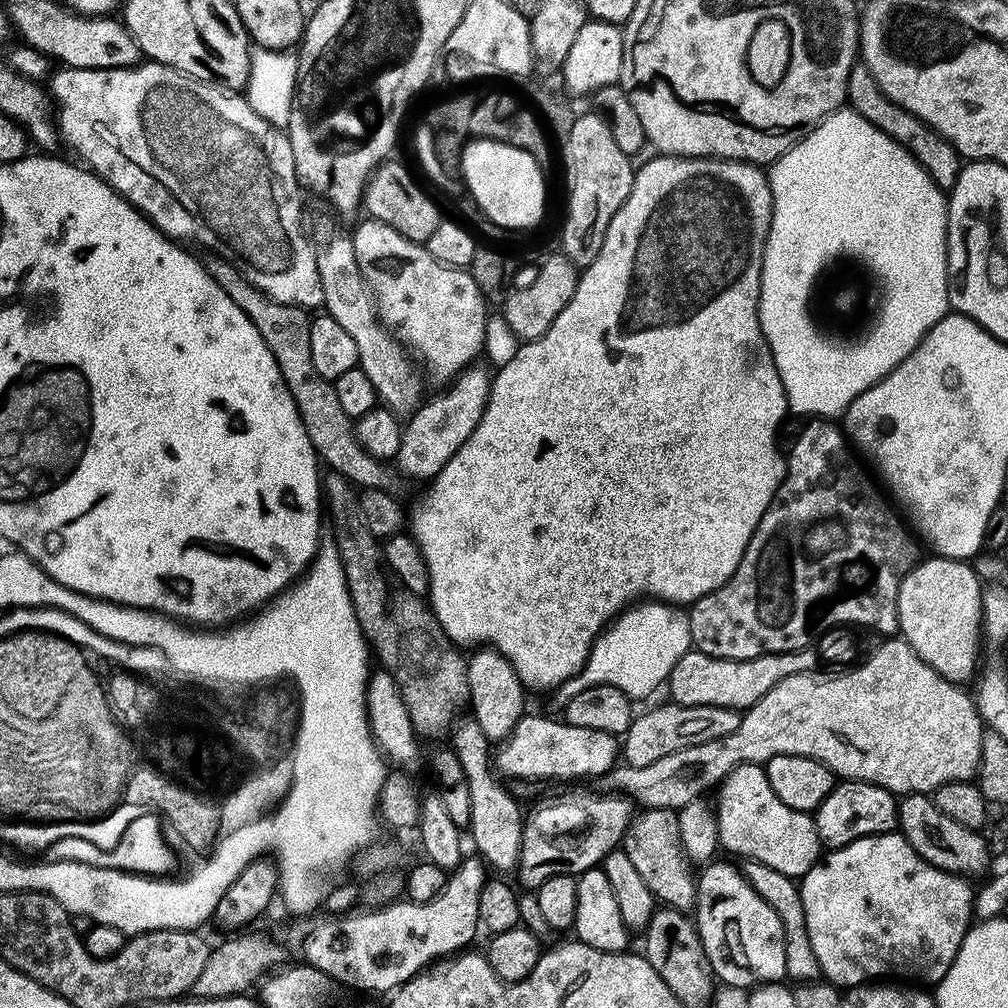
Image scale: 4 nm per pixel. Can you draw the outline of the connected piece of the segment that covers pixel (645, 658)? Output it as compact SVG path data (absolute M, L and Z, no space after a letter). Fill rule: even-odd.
M661 601L640 602L625 609L592 644L582 671L573 677L575 689L610 685L634 702L654 693L667 681L674 665L692 648L687 613Z

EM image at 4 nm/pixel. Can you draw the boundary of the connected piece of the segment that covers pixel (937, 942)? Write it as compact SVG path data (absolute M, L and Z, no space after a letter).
M899 831L888 832L884 836L867 836L858 838L841 848L831 849L823 858L817 860L815 866L802 877L798 887L802 898L802 910L806 910L806 930L810 933L810 947L818 957L818 966L822 966L824 980L829 984L835 984L841 990L857 988L867 985L869 982L879 981L879 976L897 976L897 981L917 980L920 986L935 986L940 979L950 970L954 958L964 941L964 935L974 920L974 888L965 877L957 876L954 872L943 872L934 866L930 866L918 855L906 842Z

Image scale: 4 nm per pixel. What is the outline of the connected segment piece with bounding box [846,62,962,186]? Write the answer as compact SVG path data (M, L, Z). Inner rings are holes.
M857 62L850 70L846 104L859 116L866 118L866 122L870 122L870 126L882 130L882 134L886 134L886 138L894 138L894 142L898 142L898 146L907 150L916 159L918 166L922 166L922 170L926 170L926 174L930 174L930 178L935 184L951 186L958 178L962 167L960 151L926 122L922 122L902 106L890 102L890 98L886 98L886 94L882 94L878 82L874 82L870 70L863 62Z

